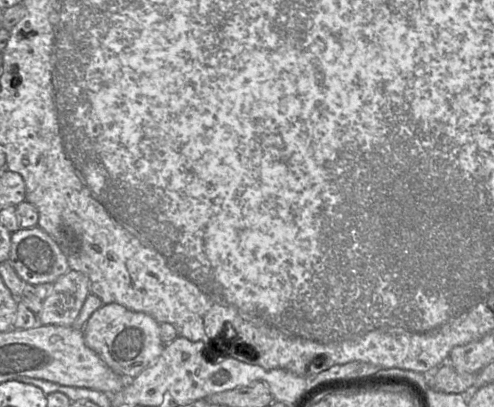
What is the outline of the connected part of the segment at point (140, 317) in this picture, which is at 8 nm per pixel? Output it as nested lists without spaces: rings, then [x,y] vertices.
[[[104,304],[93,313],[83,330],[86,345],[114,372],[132,380],[151,366],[166,345],[161,340],[160,324],[149,314],[135,312],[123,305]]]

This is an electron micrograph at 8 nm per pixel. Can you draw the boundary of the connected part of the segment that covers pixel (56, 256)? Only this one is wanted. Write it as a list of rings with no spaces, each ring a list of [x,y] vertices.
[[[38,226],[12,233],[8,261],[18,276],[33,286],[54,284],[70,270],[59,245]]]

